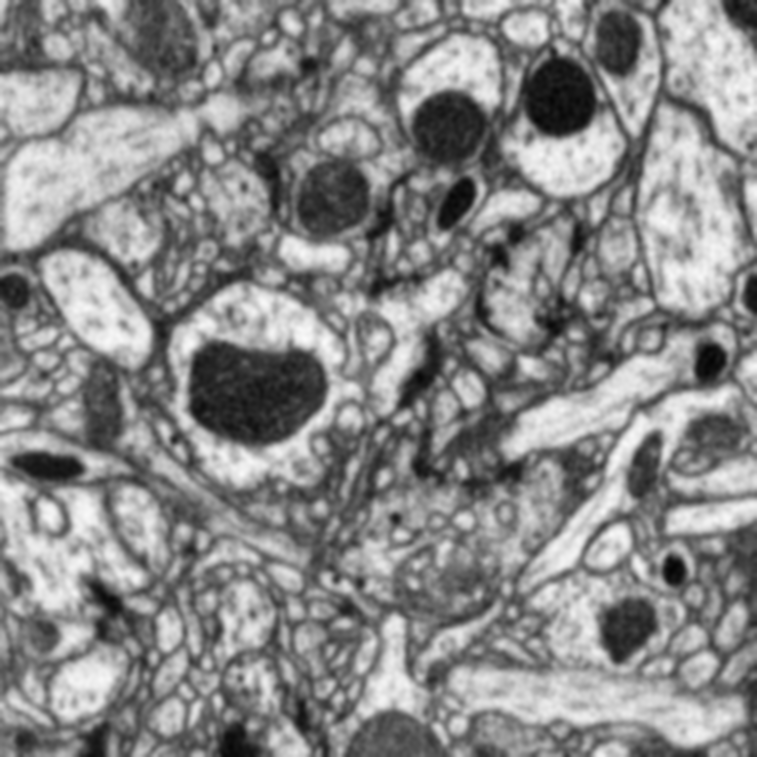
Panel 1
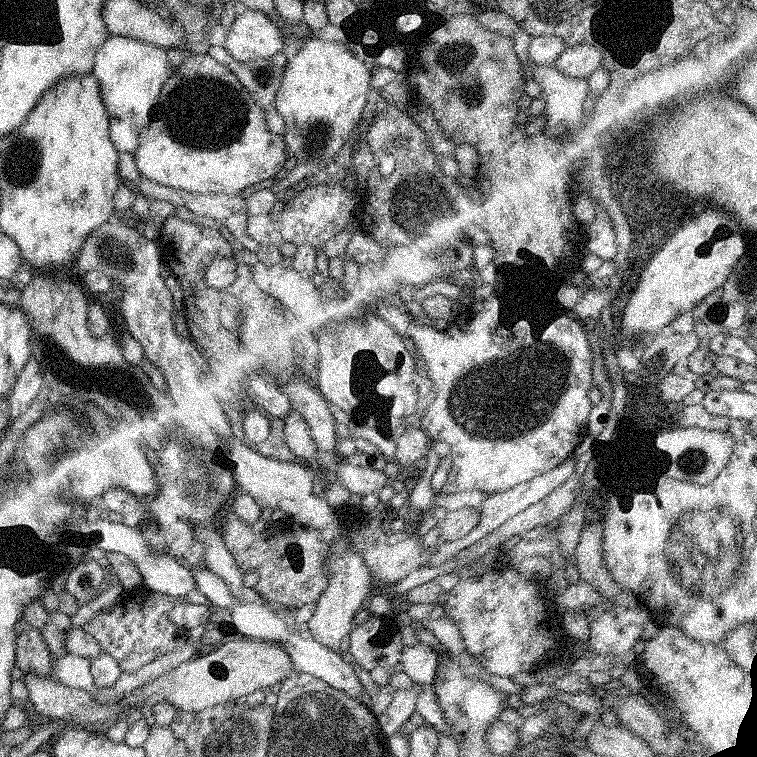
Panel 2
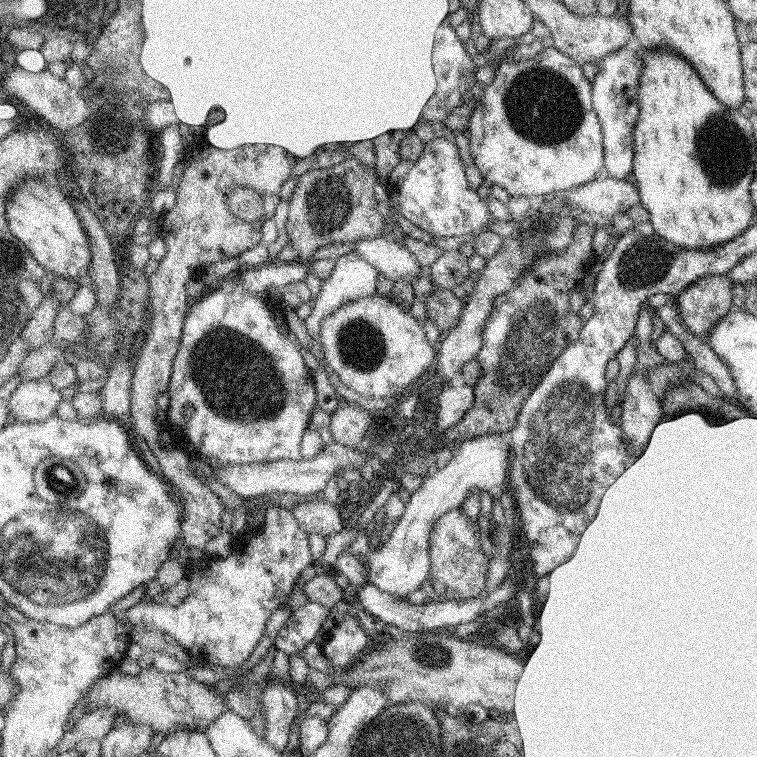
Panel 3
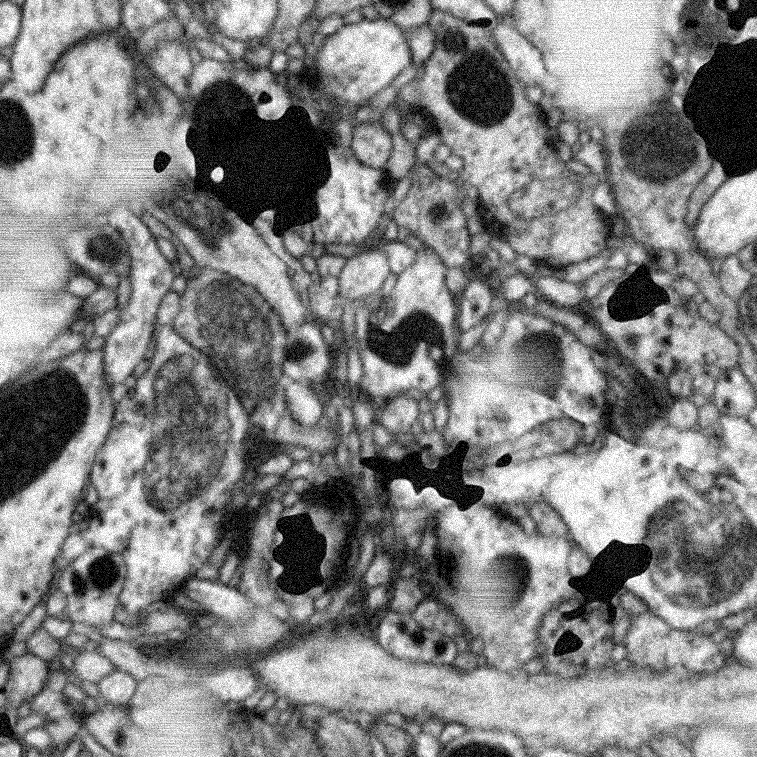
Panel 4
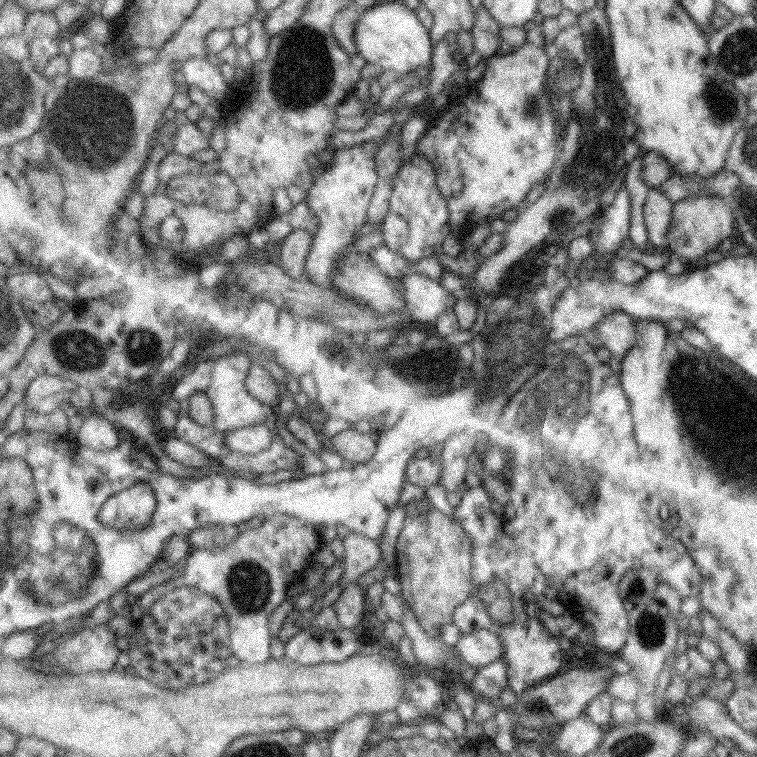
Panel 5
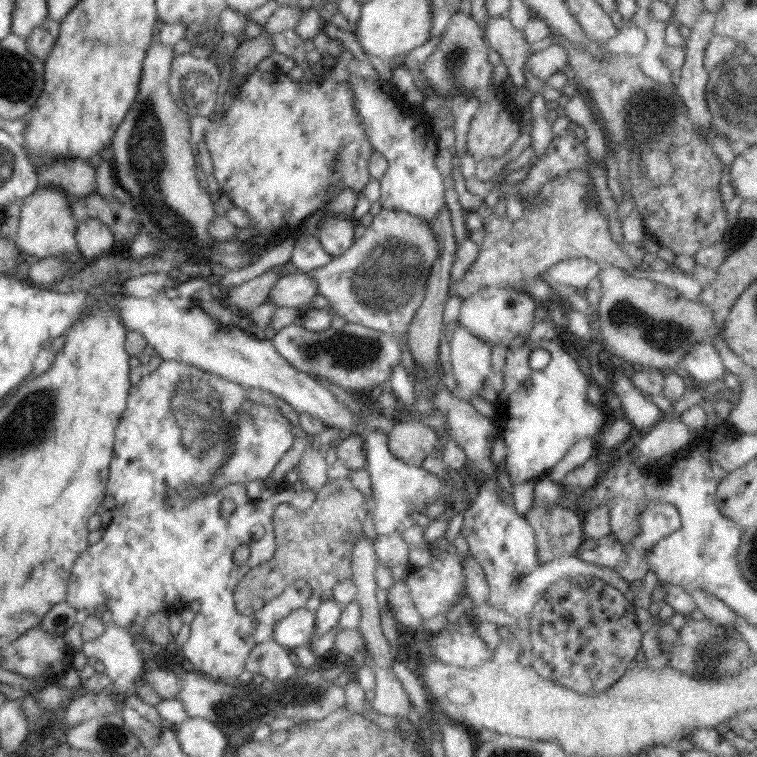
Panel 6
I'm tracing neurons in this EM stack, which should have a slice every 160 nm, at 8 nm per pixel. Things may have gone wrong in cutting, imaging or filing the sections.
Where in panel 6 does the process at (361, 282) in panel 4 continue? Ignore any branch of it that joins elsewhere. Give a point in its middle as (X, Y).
(293, 291)

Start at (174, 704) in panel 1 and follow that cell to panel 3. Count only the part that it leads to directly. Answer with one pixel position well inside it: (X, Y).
(128, 742)

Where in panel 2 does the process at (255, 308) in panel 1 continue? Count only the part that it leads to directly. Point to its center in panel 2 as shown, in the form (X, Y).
(511, 373)

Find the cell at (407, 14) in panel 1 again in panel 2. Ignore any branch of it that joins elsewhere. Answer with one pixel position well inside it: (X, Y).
(338, 10)

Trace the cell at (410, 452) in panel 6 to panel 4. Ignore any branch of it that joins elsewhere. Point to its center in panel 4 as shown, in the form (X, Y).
(398, 415)

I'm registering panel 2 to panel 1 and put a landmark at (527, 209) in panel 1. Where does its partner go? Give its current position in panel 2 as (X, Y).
(220, 210)

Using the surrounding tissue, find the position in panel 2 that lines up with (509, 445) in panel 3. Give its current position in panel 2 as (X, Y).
(257, 478)

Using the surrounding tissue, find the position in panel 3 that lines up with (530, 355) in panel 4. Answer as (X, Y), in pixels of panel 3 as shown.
(230, 360)

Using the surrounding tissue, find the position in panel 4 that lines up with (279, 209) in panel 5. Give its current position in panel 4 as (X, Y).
(479, 205)

